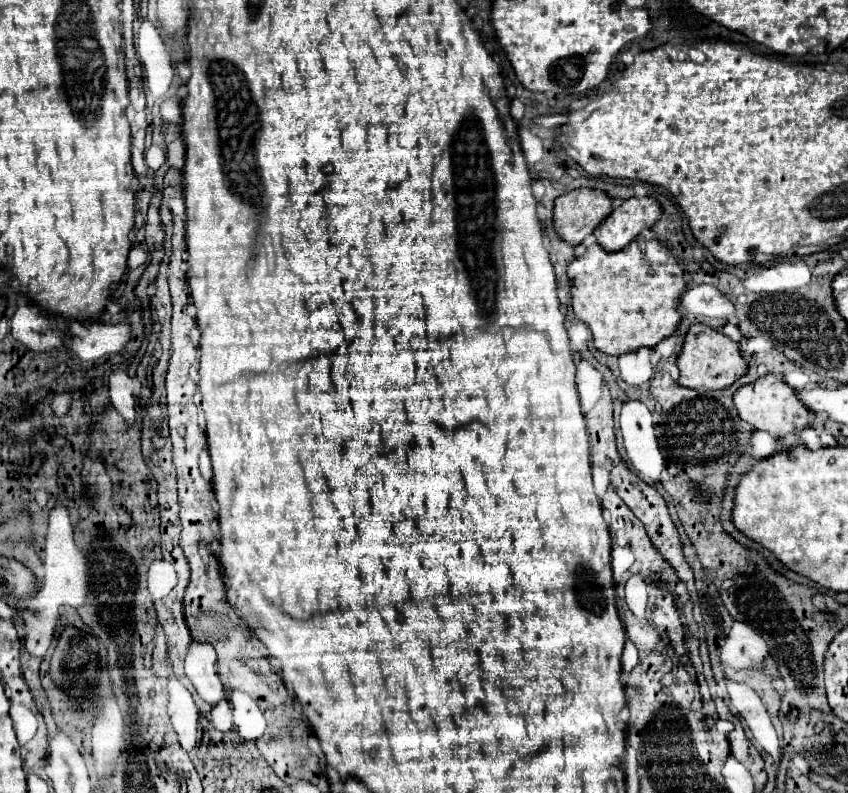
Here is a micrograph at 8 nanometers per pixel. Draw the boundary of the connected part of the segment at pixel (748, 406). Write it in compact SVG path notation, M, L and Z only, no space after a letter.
M767 374L765 378L759 378L753 384L741 386L735 392L733 402L737 402L737 412L745 422L749 422L755 430L769 432L773 438L785 438L789 434L799 434L813 420L813 412L809 412L809 408L801 404L797 390L791 388L785 380L777 380L775 374Z

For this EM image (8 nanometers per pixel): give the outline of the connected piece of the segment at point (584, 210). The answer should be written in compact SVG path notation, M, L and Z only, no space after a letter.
M579 188L571 190L555 200L555 228L559 236L577 246L585 236L609 216L613 210L613 200L607 192L597 188Z

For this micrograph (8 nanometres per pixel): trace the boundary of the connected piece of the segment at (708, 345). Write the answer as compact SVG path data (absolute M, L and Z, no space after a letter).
M693 324L685 336L683 350L677 358L677 366L681 370L679 384L693 390L725 390L735 380L747 376L749 364L745 354L741 352L741 344L733 342L729 336L705 326Z

